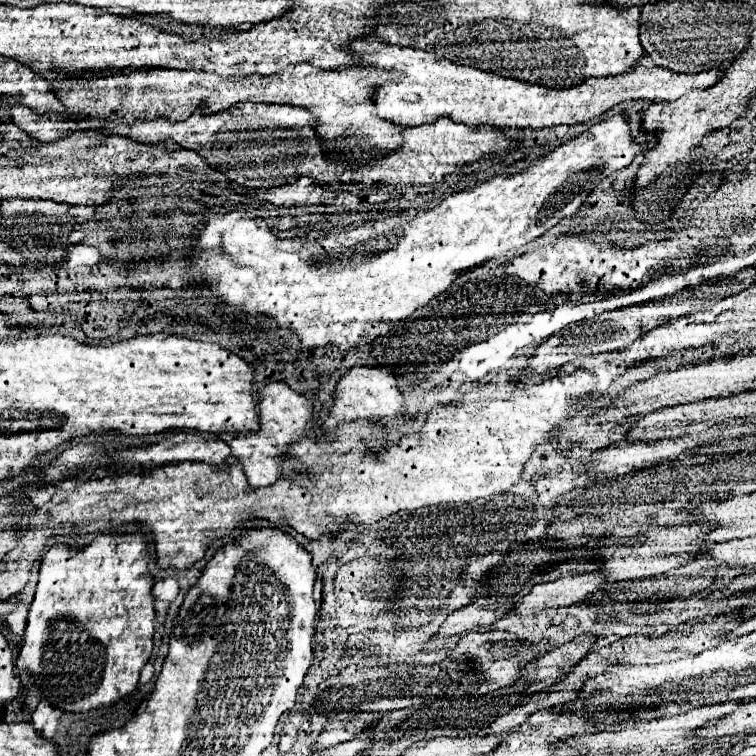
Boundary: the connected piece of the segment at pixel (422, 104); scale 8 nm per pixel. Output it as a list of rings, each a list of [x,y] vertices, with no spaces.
[[[374,38],[356,40],[356,54],[362,58],[364,66],[378,66],[384,70],[396,70],[404,74],[402,82],[388,82],[380,86],[374,96],[376,110],[380,112],[378,116],[402,126],[432,124],[442,116],[452,118],[454,122],[462,122],[470,128],[508,126],[540,130],[558,124],[580,124],[608,112],[610,108],[626,100],[674,102],[688,90],[706,90],[714,86],[726,70],[722,66],[718,70],[708,70],[700,74],[678,74],[662,66],[638,66],[634,72],[628,74],[588,78],[580,86],[572,86],[568,90],[552,90],[514,78],[504,78],[494,72],[484,72],[472,66],[458,66],[448,60],[440,60],[430,52],[392,46]]]

